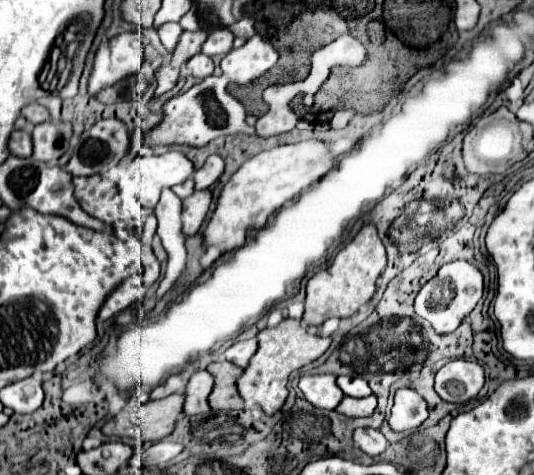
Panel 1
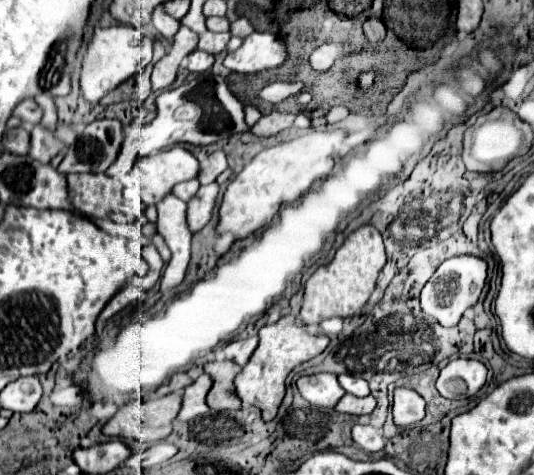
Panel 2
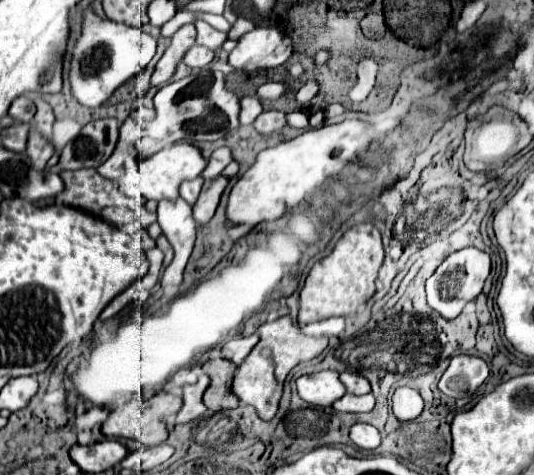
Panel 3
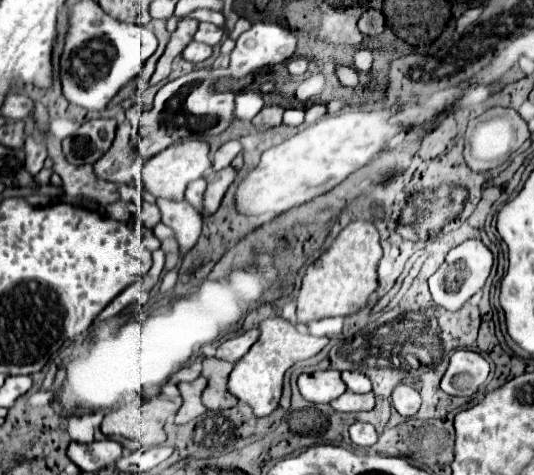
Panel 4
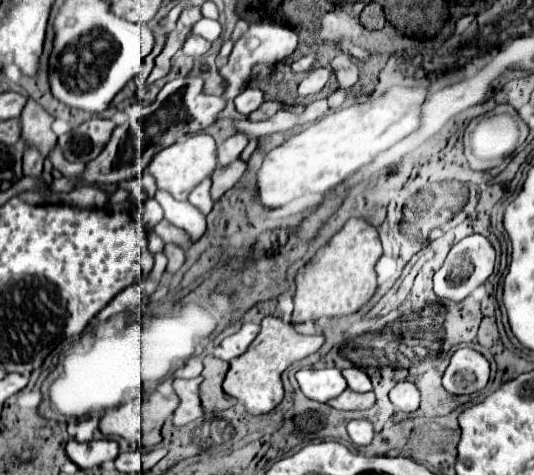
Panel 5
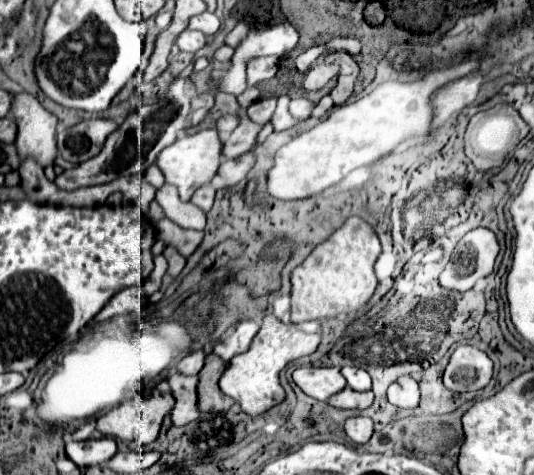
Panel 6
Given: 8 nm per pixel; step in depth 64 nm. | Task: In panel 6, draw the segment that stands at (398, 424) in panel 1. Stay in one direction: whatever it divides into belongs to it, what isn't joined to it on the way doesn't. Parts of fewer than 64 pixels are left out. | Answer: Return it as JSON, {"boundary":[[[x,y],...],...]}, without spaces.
{"boundary":[[[400,376],[388,388],[388,400],[398,408],[414,408],[420,400],[418,382],[412,376]]]}

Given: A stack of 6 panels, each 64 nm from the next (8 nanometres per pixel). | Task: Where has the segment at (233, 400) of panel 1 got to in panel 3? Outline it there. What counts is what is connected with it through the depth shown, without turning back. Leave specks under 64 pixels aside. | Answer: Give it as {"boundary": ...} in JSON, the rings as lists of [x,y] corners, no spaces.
{"boundary":[[[206,360],[202,368],[210,376],[210,386],[204,392],[206,408],[212,412],[236,408],[238,398],[232,394],[232,376],[236,366],[228,360]]]}

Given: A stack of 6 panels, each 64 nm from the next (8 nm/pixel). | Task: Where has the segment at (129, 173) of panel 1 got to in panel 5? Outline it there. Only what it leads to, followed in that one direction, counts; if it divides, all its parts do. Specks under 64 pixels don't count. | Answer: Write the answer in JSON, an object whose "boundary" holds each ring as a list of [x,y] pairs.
{"boundary":[[[200,132],[200,134],[192,134],[192,136],[184,136],[178,142],[174,142],[172,146],[160,150],[156,154],[158,158],[152,158],[154,164],[154,178],[158,182],[158,190],[166,190],[172,192],[172,196],[176,200],[186,200],[188,194],[204,180],[208,178],[214,168],[218,166],[218,156],[216,156],[216,142],[210,134]]]}

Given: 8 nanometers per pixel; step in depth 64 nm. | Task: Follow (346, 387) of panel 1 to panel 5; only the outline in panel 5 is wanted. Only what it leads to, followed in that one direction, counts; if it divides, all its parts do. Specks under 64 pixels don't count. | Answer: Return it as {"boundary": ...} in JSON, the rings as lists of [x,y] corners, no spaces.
{"boundary":[[[346,368],[346,370],[342,370],[342,374],[344,374],[348,386],[354,392],[368,392],[368,390],[372,390],[370,378],[368,378],[368,374],[364,370],[360,370],[360,368]]]}

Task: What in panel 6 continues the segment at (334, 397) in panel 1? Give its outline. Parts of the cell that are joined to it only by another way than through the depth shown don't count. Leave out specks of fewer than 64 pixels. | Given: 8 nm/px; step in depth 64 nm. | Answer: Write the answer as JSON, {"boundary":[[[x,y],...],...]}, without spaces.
{"boundary":[[[300,366],[292,372],[292,380],[304,394],[308,394],[316,400],[322,400],[322,402],[326,402],[330,396],[334,396],[336,392],[340,392],[346,386],[344,376],[334,366],[330,366],[330,368]]]}

